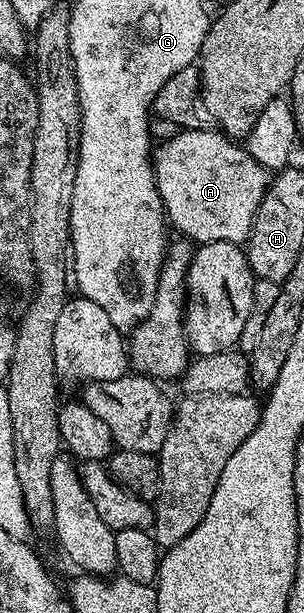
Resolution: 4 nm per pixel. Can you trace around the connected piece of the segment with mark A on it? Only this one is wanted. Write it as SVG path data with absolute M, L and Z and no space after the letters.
M213 130L182 131L179 135L172 136L159 151L157 148L152 155L154 179L158 182L158 192L167 220L173 228L175 226L184 234L181 236L198 245L216 241L242 245L250 237L258 206L266 195L272 175L264 165L257 163L247 153L241 142L235 141L221 130Z

